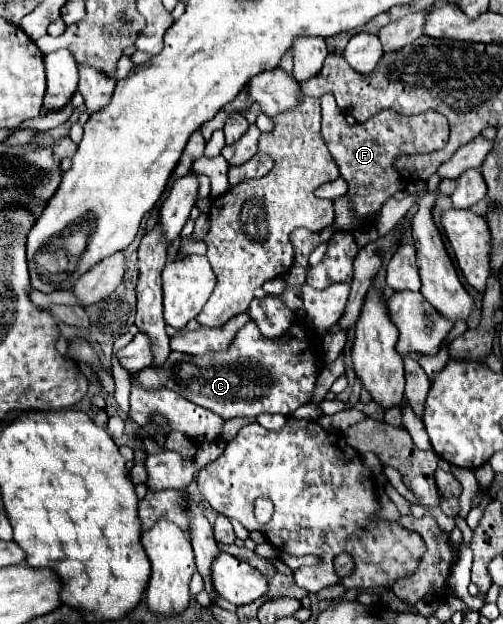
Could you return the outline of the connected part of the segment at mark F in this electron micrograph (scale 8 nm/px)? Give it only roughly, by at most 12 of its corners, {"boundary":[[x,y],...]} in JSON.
{"boundary":[[321,97],[321,135],[359,217],[405,181],[399,155],[447,145],[437,111],[347,125]]}

